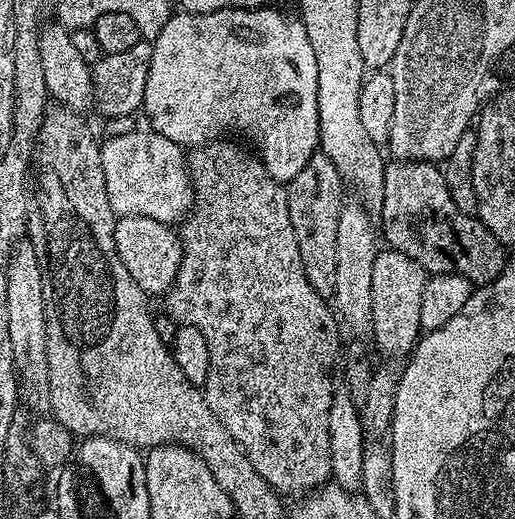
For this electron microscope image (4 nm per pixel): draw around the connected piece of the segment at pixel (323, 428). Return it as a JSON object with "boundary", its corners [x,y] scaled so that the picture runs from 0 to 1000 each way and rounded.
{"boundary":[[[425,266],[410,270],[404,277],[388,277],[367,287],[365,322],[369,353],[377,364],[377,397],[371,401],[367,416],[350,432],[353,503],[336,547],[318,565],[318,578],[322,578],[318,601],[348,624],[381,628],[381,636],[388,636],[388,644],[396,644],[396,659],[404,659],[408,703],[404,705],[404,728],[396,742],[404,790],[412,790],[412,798],[419,805],[427,805],[427,813],[435,813],[435,821],[443,821],[443,836],[450,836],[450,844],[458,844],[458,852],[466,852],[466,859],[478,865],[489,898],[497,898],[505,915],[540,950],[579,948],[571,952],[586,952],[596,944],[623,940],[643,923],[645,867],[637,859],[641,842],[637,803],[652,746],[645,713],[654,686],[658,692],[664,671],[656,636],[660,617],[631,576],[617,572],[612,563],[596,559],[602,545],[590,528],[590,513],[583,505],[583,474],[575,466],[575,451],[567,443],[567,420],[559,412],[559,382],[550,349],[528,343],[528,335],[520,335],[520,328],[487,287],[483,293],[482,287],[468,285],[466,279],[452,277],[452,274],[462,276],[447,266]]]}

